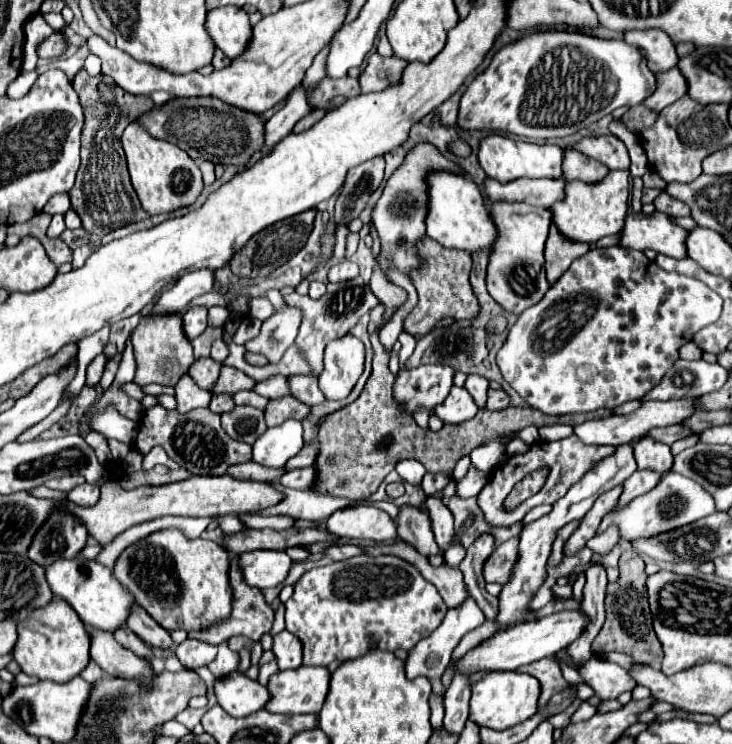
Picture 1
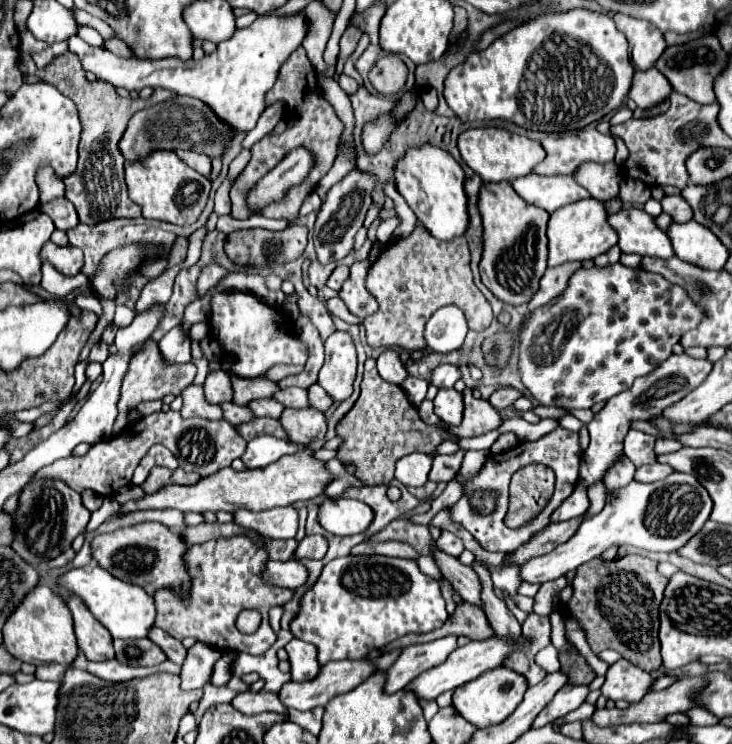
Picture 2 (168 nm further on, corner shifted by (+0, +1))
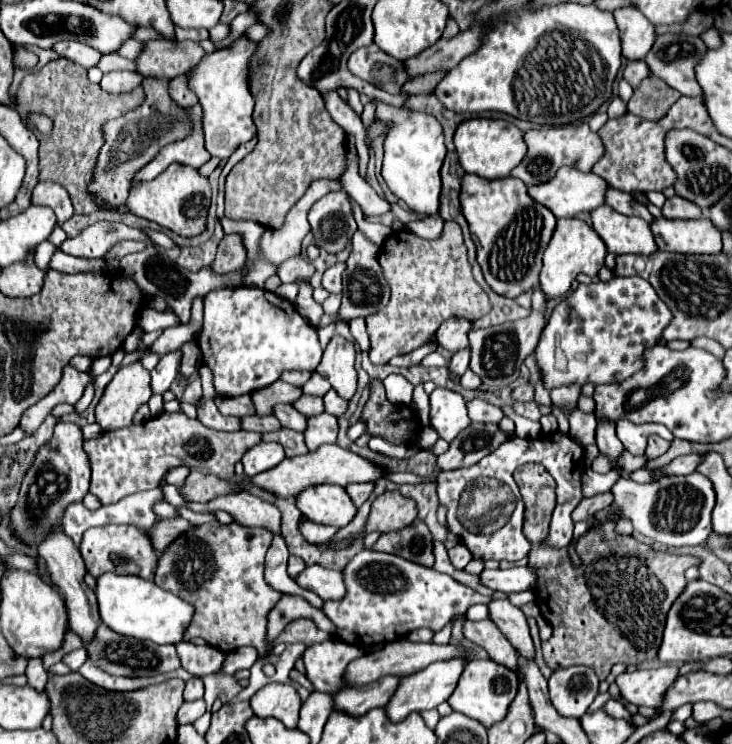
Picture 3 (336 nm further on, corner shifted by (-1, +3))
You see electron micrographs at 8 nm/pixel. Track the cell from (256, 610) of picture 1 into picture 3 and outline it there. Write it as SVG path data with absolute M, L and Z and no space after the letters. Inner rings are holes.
M217 521L197 525L187 531L187 535L177 537L163 553L155 567L155 583L177 597L185 599L195 607L195 617L185 631L185 641L193 637L203 637L209 645L231 653L239 647L255 647L259 655L271 649L267 643L267 613L277 605L281 593L271 589L263 579L263 563L265 553L271 545L273 535L263 527L243 527L237 523L221 525Z

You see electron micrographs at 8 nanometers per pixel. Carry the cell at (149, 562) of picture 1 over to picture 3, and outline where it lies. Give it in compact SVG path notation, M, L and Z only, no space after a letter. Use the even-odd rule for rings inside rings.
M105 525L85 531L83 541L79 545L79 551L83 555L83 561L87 565L87 571L97 579L97 575L103 575L107 571L113 571L117 575L137 575L143 579L153 579L155 565L159 555L151 547L151 541L147 533L139 531L133 525Z

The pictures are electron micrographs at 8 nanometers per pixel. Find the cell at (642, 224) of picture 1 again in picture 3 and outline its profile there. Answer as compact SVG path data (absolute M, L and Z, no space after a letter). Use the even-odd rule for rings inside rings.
M601 205L591 211L591 227L605 241L609 253L651 255L657 251L647 221L639 217L625 217L613 211L609 205Z

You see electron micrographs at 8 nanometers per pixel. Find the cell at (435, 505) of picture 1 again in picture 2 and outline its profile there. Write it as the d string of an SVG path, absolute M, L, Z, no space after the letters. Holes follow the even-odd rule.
M442 529L442 533L440 533L440 537L438 537L438 541L436 541L436 545L444 551L444 553L448 553L448 555L454 555L454 557L458 557L462 551L464 551L464 545L462 545L462 541L454 535L454 533L450 533L450 531L444 531Z

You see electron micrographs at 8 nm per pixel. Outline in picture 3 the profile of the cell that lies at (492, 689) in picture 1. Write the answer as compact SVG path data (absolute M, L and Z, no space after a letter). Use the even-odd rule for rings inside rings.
M471 659L465 665L465 671L461 673L461 679L457 683L457 689L449 697L449 705L453 711L463 713L471 719L477 719L485 727L491 727L493 723L501 721L507 713L509 703L517 695L517 673L507 669L505 665L493 663L491 659Z

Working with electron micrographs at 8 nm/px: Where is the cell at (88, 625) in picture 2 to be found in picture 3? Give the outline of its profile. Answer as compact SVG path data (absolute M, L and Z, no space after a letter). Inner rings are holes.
M57 527L57 531L53 531L53 535L49 535L49 539L45 539L45 543L37 545L37 553L47 563L47 571L51 575L53 583L57 585L59 593L65 597L65 605L67 605L67 613L69 613L69 627L77 635L81 635L85 643L89 643L93 639L93 633L95 633L97 623L99 623L101 617L99 617L99 611L97 611L95 593L83 581L83 577L85 577L85 563L83 563L83 557L79 553L79 549L63 533L63 529Z

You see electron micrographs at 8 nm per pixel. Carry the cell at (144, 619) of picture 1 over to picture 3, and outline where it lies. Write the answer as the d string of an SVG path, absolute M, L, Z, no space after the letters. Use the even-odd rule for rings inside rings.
M177 643L177 653L181 657L183 669L187 669L191 675L213 675L223 669L225 663L225 653L217 651L217 647L211 645L193 645L193 643Z

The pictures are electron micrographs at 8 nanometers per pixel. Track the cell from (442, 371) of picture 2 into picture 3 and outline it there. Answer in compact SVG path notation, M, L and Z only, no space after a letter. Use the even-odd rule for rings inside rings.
M469 347L457 351L457 353L453 355L451 363L449 363L449 371L457 373L457 375L463 375L463 373L467 371L467 367L469 367L469 359L471 359L471 349L469 349Z

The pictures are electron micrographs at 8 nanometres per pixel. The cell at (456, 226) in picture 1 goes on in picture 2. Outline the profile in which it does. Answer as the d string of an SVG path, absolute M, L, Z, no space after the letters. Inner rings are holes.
M422 145L408 149L402 161L396 165L396 187L406 199L418 221L442 241L466 235L470 227L468 217L468 195L464 191L466 175L464 169L442 149L432 145Z

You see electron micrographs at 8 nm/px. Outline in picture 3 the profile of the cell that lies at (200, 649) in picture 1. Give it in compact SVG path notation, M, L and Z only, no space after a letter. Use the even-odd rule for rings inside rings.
M191 679L187 681L185 685L185 701L195 701L195 699L201 699L203 697L203 683L201 679Z

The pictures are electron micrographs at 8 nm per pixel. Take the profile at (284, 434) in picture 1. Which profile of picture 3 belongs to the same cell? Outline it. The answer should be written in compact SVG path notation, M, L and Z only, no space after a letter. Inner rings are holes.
M259 443L243 455L241 463L243 463L245 475L253 477L277 467L283 459L285 459L285 453L279 443Z

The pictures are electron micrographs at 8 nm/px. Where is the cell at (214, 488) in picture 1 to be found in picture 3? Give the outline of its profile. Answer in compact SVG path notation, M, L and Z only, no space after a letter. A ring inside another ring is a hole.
M321 445L315 453L307 453L301 457L285 457L277 467L251 477L251 483L279 495L279 497L295 497L305 487L321 485L321 483L335 483L335 485L351 485L351 483L371 483L377 479L383 479L389 471L385 467L375 465L369 459L359 457L357 453L351 453L339 445Z

